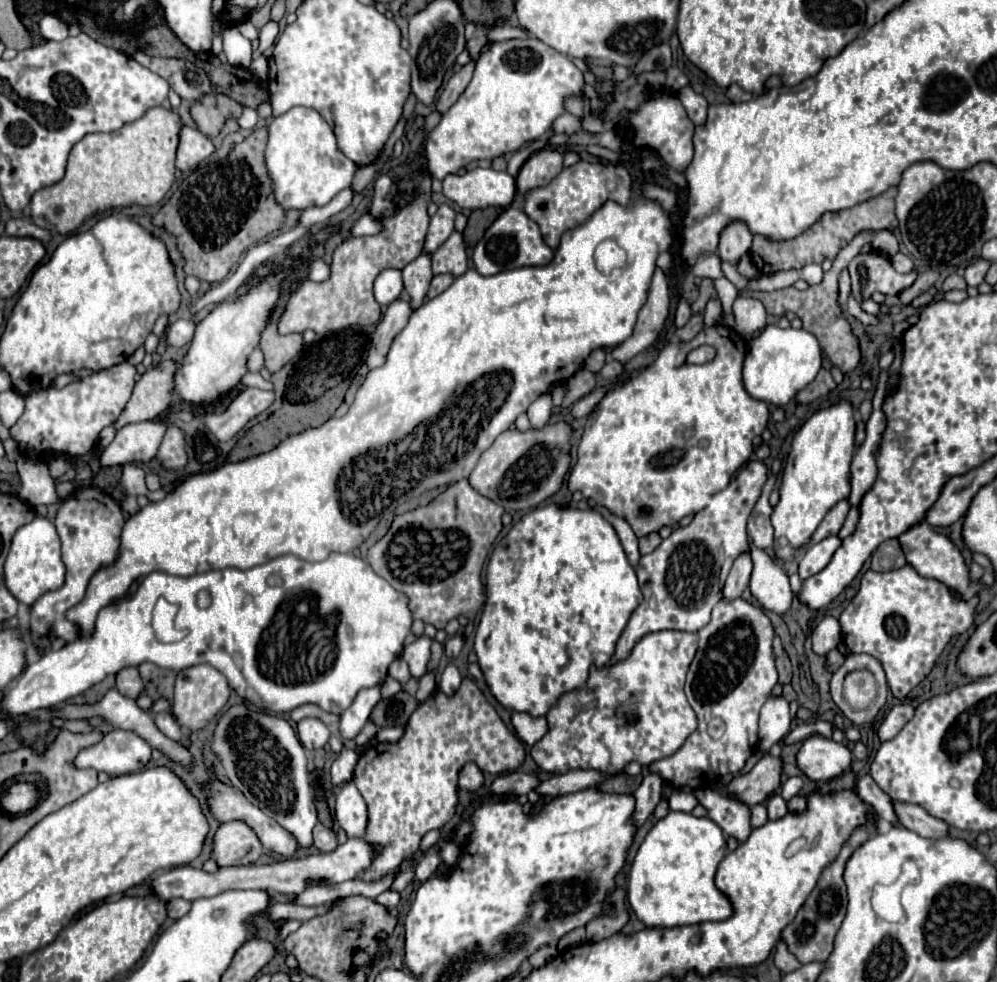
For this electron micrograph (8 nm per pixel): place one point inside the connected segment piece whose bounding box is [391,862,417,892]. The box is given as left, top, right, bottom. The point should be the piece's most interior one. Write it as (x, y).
(408, 872)

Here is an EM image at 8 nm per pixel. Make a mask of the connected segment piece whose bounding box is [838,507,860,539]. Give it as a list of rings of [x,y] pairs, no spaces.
[[[851,507],[850,511],[848,512],[847,518],[845,519],[845,522],[839,531],[838,536],[840,538],[845,538],[853,533],[855,530],[855,527],[859,520],[859,508],[858,507]]]

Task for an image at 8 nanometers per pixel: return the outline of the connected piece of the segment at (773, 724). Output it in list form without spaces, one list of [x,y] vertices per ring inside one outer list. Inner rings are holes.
[[[769,698],[759,718],[759,752],[767,754],[773,744],[789,734],[789,702],[785,698]]]

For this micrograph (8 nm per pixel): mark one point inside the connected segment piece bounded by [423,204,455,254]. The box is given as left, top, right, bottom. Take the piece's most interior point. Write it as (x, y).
(441, 227)

